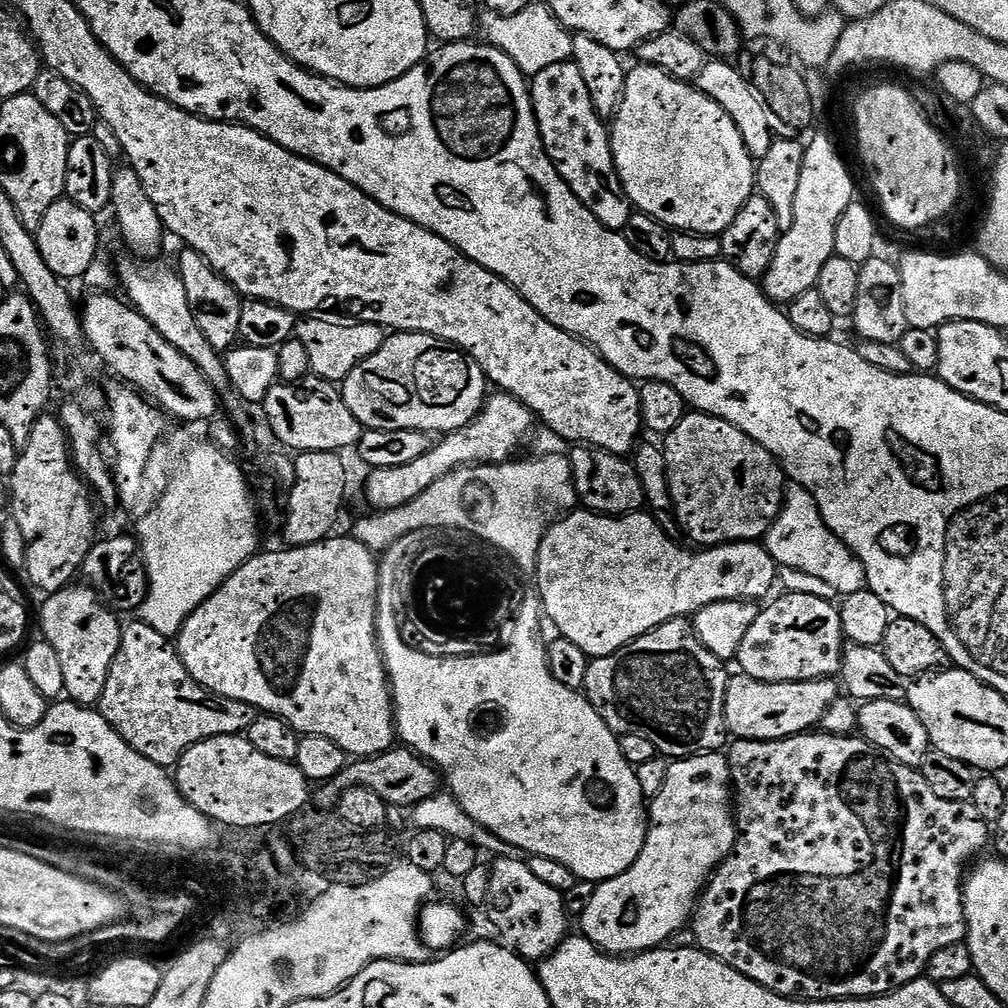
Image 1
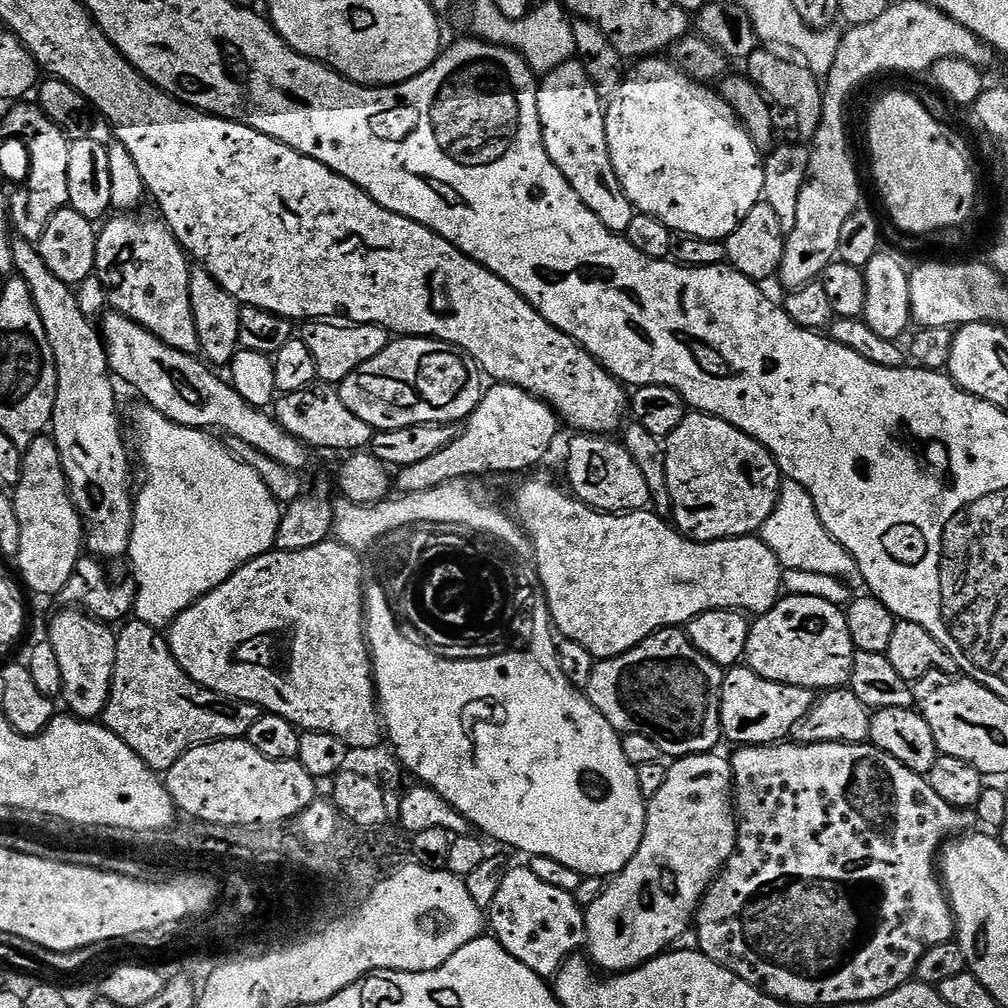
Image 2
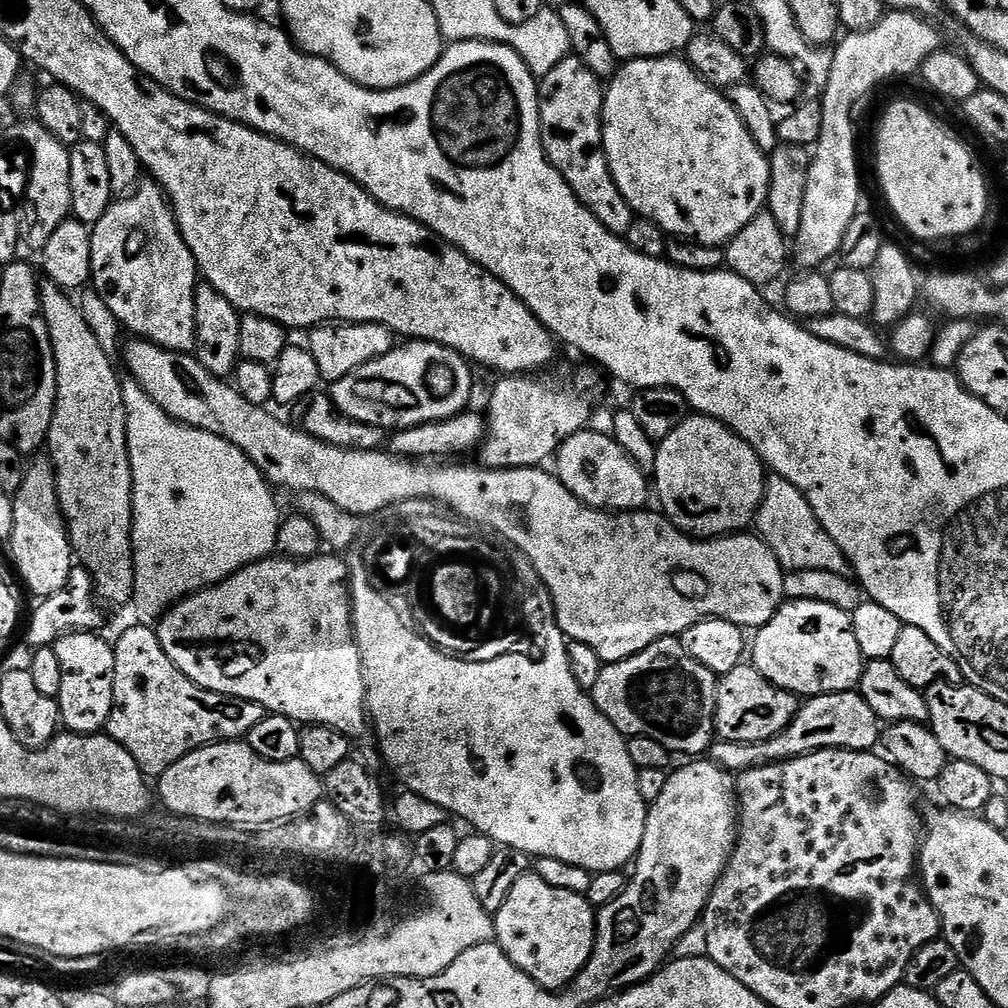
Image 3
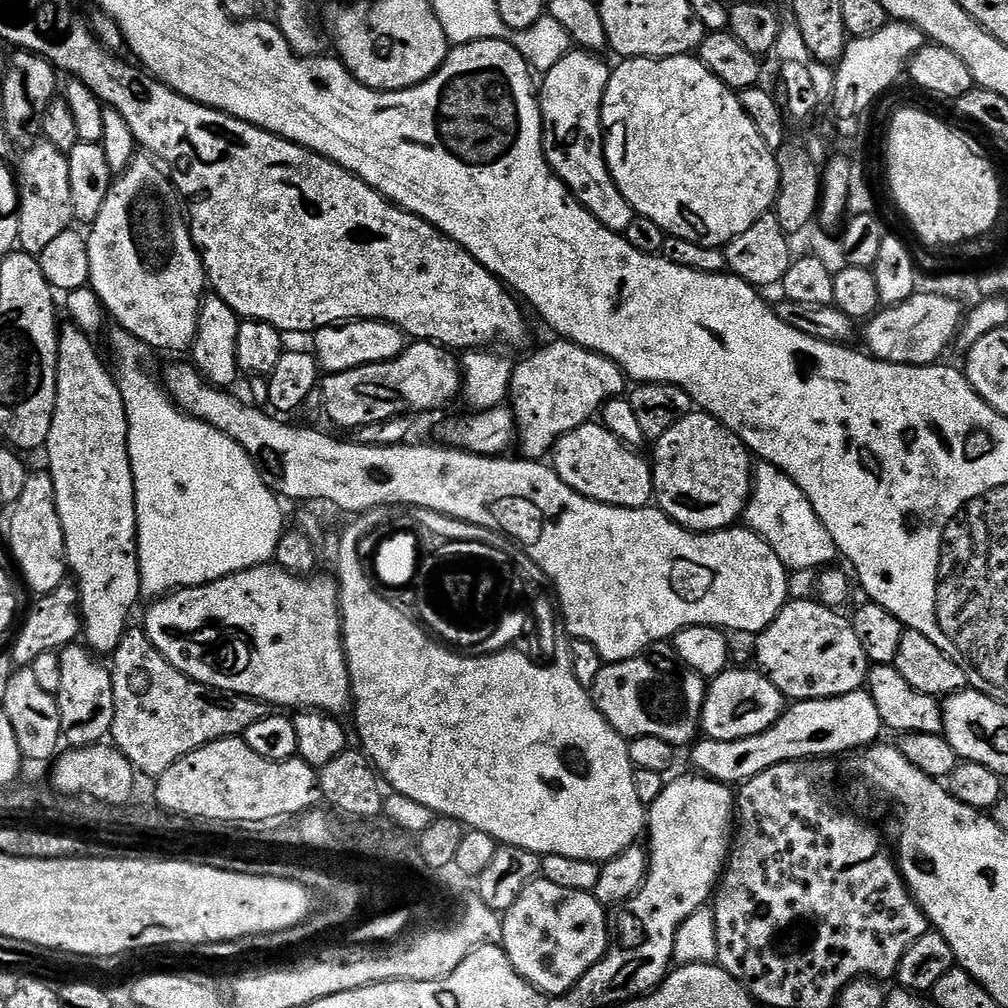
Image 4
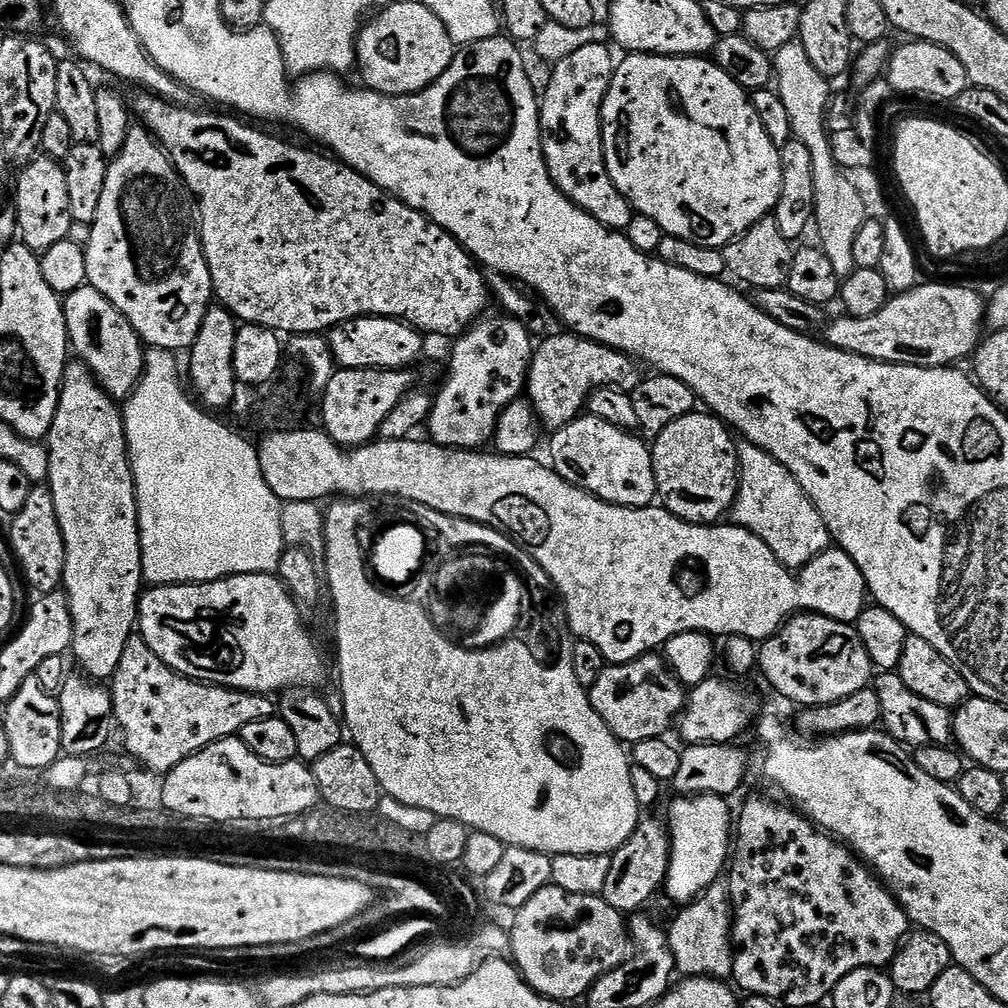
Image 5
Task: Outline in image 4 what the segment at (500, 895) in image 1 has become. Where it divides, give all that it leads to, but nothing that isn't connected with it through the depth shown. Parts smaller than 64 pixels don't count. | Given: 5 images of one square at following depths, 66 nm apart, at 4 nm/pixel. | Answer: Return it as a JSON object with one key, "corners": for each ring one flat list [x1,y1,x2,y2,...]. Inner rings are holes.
{"corners":[[534,879,530,886,522,890,522,894,518,894,514,906,503,913,500,940,504,953,527,984,543,992,545,996,563,997,609,950,610,916,604,912,607,912,605,905,593,893,566,890,562,886,554,886,554,882,549,880]]}

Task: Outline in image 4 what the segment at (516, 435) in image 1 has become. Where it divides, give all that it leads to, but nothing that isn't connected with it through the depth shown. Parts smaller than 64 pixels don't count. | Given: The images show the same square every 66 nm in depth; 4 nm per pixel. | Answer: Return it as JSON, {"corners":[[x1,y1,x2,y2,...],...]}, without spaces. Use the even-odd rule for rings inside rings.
{"corners":[[573,340,553,341,530,353,521,364,519,361,512,372,510,407,516,420,518,448,524,451,525,460,543,461,570,430,589,423,605,402,626,392,624,372,613,360]]}

